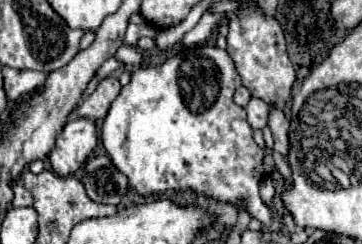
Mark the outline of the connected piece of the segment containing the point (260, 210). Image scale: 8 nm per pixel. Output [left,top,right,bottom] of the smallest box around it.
[102,44,272,228]

